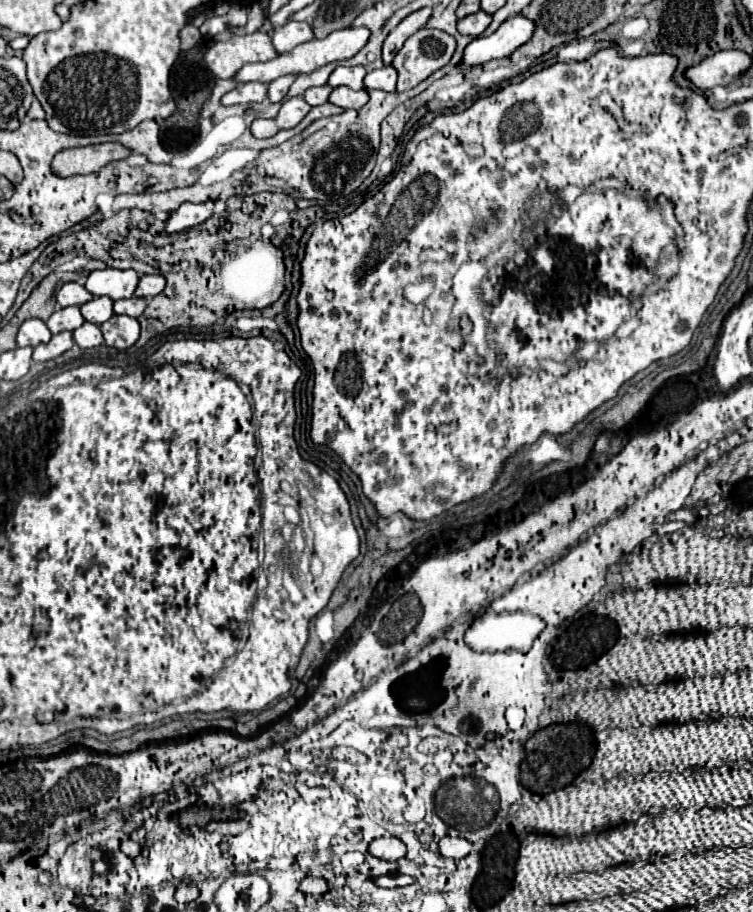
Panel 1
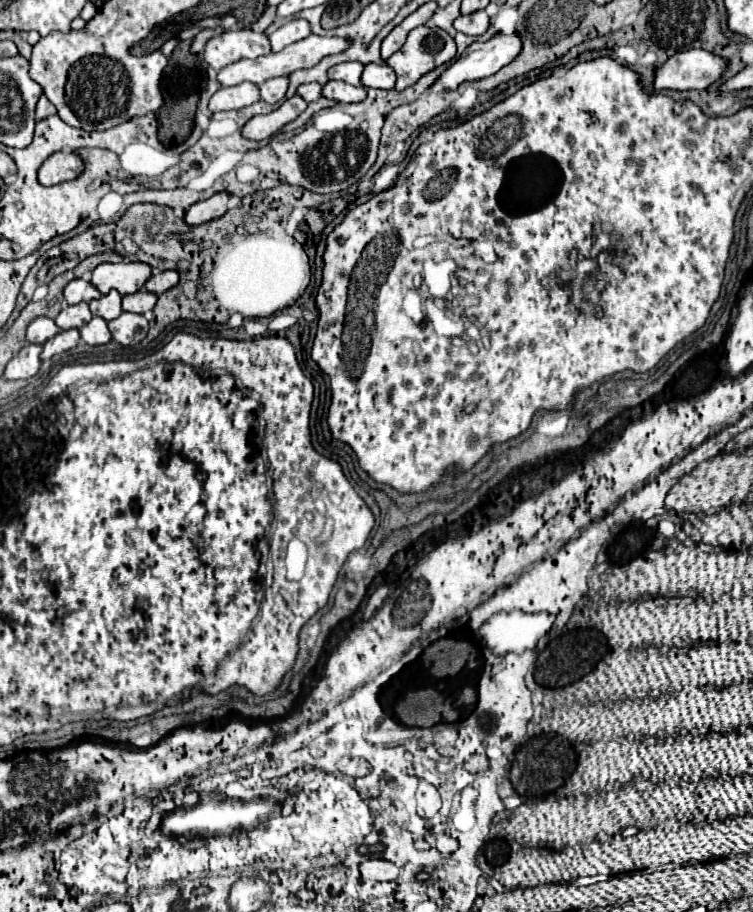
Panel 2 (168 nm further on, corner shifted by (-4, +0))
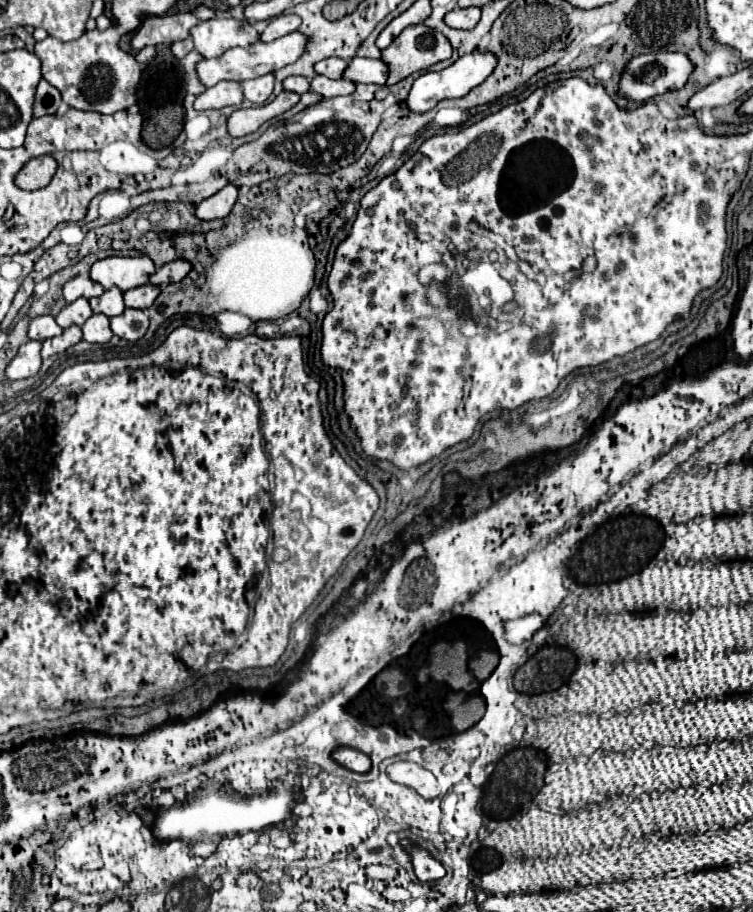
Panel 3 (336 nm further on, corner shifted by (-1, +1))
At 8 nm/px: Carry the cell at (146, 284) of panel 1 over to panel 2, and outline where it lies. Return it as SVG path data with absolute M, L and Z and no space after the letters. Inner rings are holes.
M176 270L156 272L156 274L154 274L154 276L150 276L150 280L146 282L146 288L148 288L150 292L154 292L154 294L162 294L162 292L166 292L168 288L176 286L176 284L178 284L178 280L180 280L180 276L178 276L178 272L176 272Z

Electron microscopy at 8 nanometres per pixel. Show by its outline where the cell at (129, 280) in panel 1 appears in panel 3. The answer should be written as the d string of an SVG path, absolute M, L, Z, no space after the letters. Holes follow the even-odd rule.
M147 255L139 257L105 257L93 263L91 279L101 283L105 289L113 285L121 291L145 285L149 275L155 273L155 265Z

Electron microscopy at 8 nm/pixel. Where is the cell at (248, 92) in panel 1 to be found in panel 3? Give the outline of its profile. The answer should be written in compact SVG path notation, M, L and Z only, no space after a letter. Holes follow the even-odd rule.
M221 81L215 87L209 87L195 101L197 111L205 109L221 109L227 105L239 105L243 101L243 91L237 81Z

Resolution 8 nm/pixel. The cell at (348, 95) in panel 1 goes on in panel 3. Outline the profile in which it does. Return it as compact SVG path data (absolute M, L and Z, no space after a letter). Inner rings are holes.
M317 75L311 81L311 91L319 93L321 97L339 97L339 95L351 95L355 91L355 83L349 79L329 79L323 75Z

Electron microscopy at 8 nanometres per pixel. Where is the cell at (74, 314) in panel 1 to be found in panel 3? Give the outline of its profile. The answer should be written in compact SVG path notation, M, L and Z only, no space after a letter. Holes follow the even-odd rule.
M77 299L73 303L67 303L59 311L59 315L55 317L55 321L57 321L57 325L61 329L67 329L71 325L83 325L91 315L93 315L93 311L89 307L89 301L87 299Z

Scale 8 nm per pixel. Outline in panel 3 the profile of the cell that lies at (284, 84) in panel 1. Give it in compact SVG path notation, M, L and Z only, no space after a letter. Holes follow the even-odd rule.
M271 73L241 83L245 99L253 101L255 105L263 105L263 103L271 97L271 93L273 93L273 85L275 85L275 77L273 77Z

